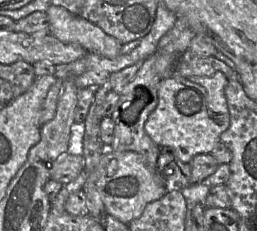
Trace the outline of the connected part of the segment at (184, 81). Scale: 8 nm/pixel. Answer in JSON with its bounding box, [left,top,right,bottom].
[145,72,230,163]

